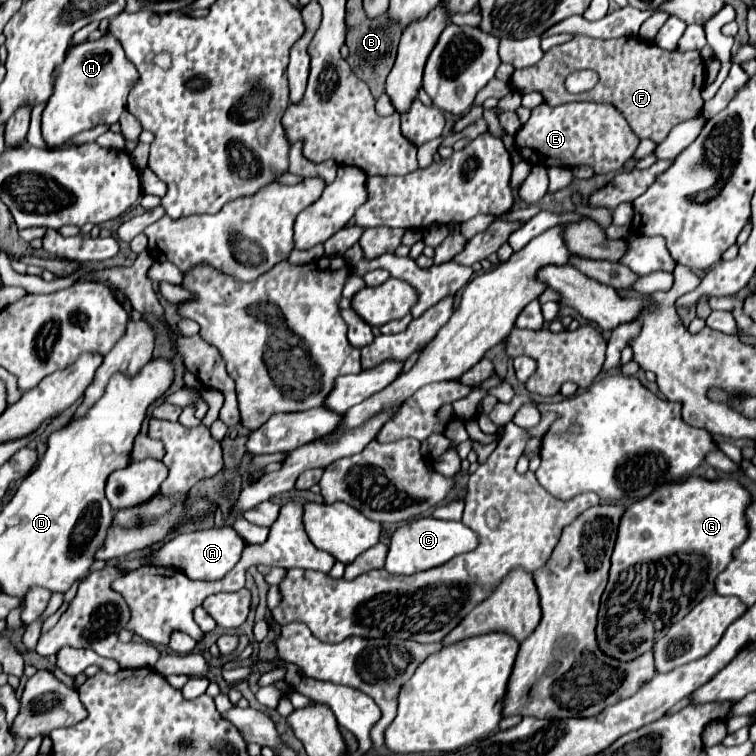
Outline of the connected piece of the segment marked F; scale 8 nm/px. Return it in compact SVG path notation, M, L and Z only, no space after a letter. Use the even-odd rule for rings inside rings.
M574 35L568 43L556 45L544 53L544 57L526 69L514 71L514 89L524 95L530 91L540 91L544 101L550 105L562 105L570 101L596 101L614 105L630 129L640 139L652 139L662 143L674 125L694 119L702 107L702 87L704 87L704 59L700 51L664 51L654 43L644 43L636 37L620 39L592 39L584 35ZM580 69L592 69L600 75L594 89L582 95L572 95L564 87L564 79Z

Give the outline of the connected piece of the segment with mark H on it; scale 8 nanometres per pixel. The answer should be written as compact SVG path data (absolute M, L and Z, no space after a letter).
M114 35L72 45L66 51L64 63L60 63L54 71L54 91L42 113L42 137L48 149L66 145L72 137L96 125L116 123L126 107L126 97L136 79L138 71Z

